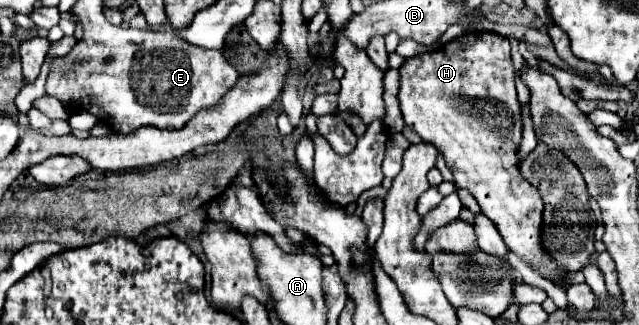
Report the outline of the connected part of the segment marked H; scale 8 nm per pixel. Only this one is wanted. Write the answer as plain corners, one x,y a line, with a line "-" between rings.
467,32
451,42
441,44
435,52
425,52
407,58
401,68
401,90
399,102
405,124
415,128
425,142
431,142
447,160
453,172
455,184
467,188
479,202
481,212
491,218
503,236
511,252
515,252
529,268
539,272
543,278
567,278
559,264
549,256
541,244
541,216
543,200
535,186
531,186
519,170
519,146
521,146
521,104
517,102
515,76
511,66
511,44
507,38
493,32

